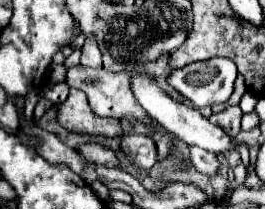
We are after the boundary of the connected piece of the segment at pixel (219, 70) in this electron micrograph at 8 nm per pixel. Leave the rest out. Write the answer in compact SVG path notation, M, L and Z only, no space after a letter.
M211 58L207 62L193 62L185 68L173 70L169 84L189 98L195 106L213 106L227 102L237 78L233 60Z

